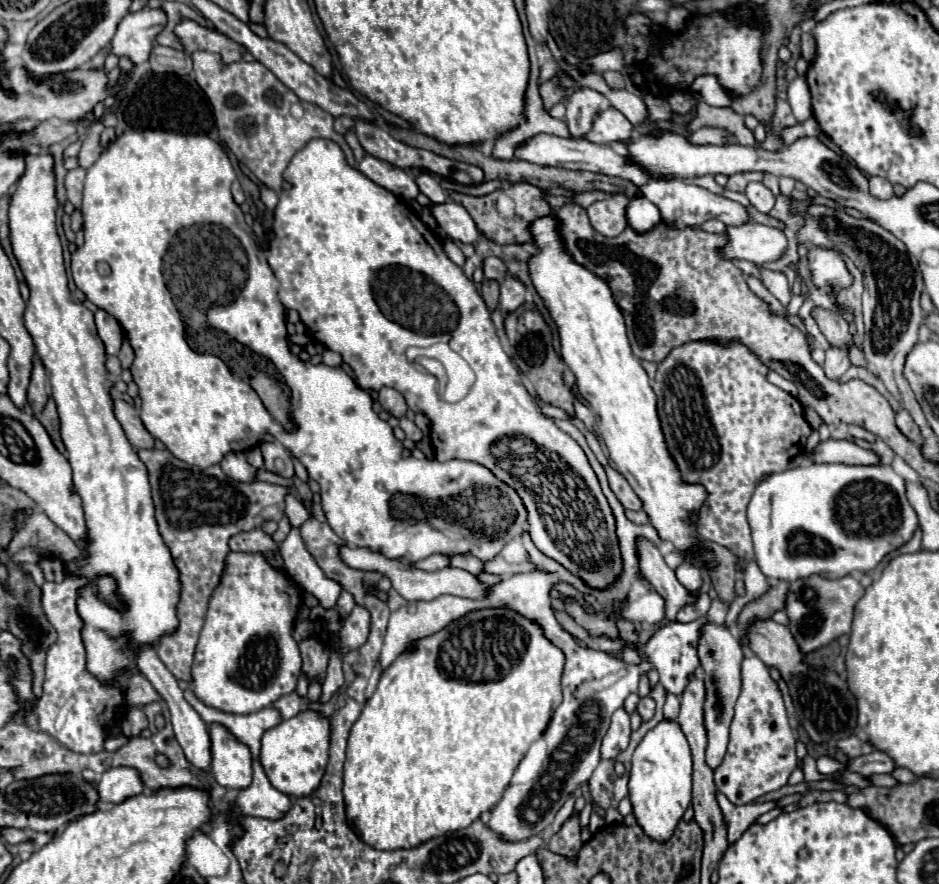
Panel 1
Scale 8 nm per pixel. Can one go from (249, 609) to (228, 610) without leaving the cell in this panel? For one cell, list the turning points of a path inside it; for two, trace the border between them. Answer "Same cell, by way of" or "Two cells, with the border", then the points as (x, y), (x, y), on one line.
Same cell, by way of (239, 604)

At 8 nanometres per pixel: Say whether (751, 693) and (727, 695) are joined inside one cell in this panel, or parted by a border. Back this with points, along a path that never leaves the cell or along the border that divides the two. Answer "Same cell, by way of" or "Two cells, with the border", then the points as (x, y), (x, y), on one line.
Two cells, with the border (713, 771), (720, 767), (728, 749), (730, 726), (735, 716), (736, 702), (741, 694), (741, 665), (744, 661), (746, 650)

